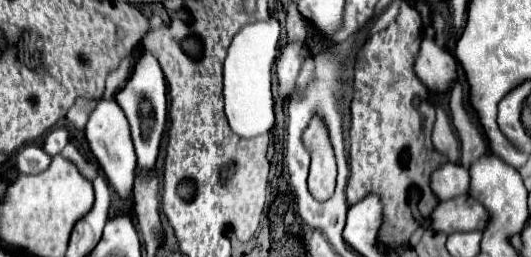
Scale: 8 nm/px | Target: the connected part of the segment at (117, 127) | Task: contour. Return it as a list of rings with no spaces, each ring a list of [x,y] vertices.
[[[103,100],[89,116],[87,126],[85,126],[85,136],[91,146],[91,152],[95,154],[101,170],[105,172],[109,184],[115,188],[115,192],[123,200],[131,200],[133,192],[133,180],[135,180],[135,152],[133,152],[133,142],[129,134],[129,122],[119,106],[119,112],[115,112],[115,102],[113,100]]]

